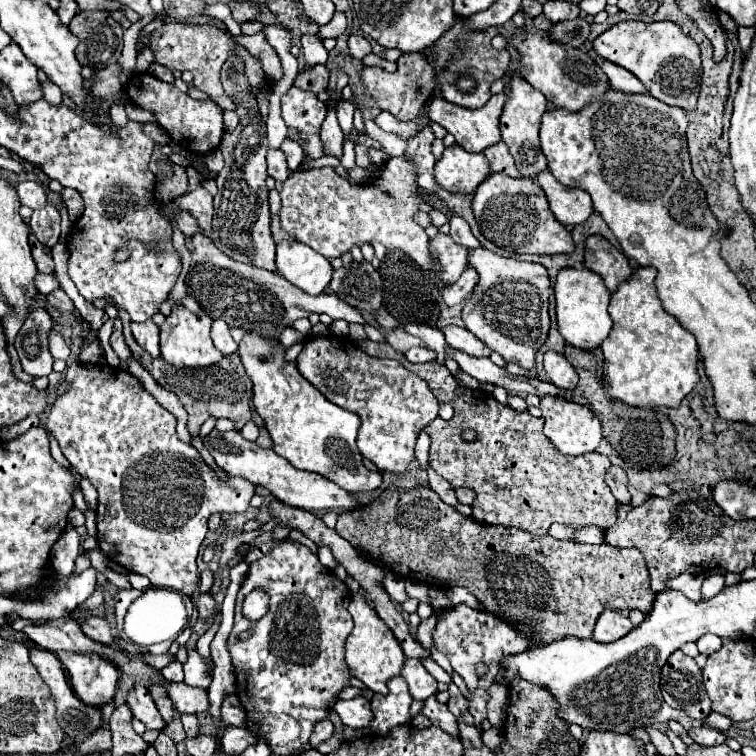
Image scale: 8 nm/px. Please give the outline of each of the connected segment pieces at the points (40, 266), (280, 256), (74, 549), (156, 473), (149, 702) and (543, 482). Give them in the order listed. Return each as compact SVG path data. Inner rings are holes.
M33 234L29 236L29 244L31 244L31 250L33 250L33 260L37 264L37 270L43 272L43 274L51 274L53 272L53 258L51 258L49 250Z
M283 240L277 244L277 272L303 292L321 294L331 282L333 268L307 244Z
M67 526L53 546L53 568L61 576L69 576L75 568L75 558L81 554L81 536L73 526Z
M75 362L67 368L65 380L71 382L71 388L55 400L47 418L47 430L59 442L73 470L85 476L99 494L97 540L101 552L125 570L147 576L153 586L175 588L191 596L199 586L195 560L207 534L207 518L213 512L245 512L257 486L239 476L219 478L191 444L177 438L175 416L159 406L127 370Z
M135 686L129 690L127 704L133 710L133 716L141 720L149 730L163 730L167 724L163 722L159 710L153 704L153 698L145 686Z
M359 340L355 344L369 356L393 358L401 362L407 370L415 372L429 384L439 402L449 402L455 408L455 416L449 422L435 418L425 428L431 436L429 462L433 470L453 488L471 488L475 492L471 508L477 522L517 526L533 536L545 536L553 522L571 528L591 524L609 528L617 524L617 500L605 484L605 472L611 466L607 456L599 452L581 456L559 454L559 450L555 450L543 434L543 418L533 418L529 412L517 412L503 406L483 390L463 388L437 360L411 364L389 344L377 344L371 340ZM465 428L475 430L481 440L465 442L461 438Z

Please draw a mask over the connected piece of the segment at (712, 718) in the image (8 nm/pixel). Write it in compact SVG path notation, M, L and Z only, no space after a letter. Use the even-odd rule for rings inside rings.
M713 711L706 718L706 723L710 727L716 728L723 732L726 732L732 725L732 721L729 718Z

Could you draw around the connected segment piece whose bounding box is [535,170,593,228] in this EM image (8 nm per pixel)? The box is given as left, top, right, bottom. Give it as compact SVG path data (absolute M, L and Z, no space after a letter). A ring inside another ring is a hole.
M549 170L539 172L535 180L543 188L551 212L563 226L573 228L593 214L593 202L585 190L563 186Z

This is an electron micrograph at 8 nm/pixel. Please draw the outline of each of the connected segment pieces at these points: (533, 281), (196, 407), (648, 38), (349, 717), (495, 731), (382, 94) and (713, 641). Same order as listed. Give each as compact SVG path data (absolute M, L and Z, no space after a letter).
M475 248L469 250L469 264L471 268L477 270L479 282L463 306L463 322L469 332L479 336L493 352L501 354L505 362L515 362L521 368L531 370L535 366L535 354L537 350L545 344L547 332L549 332L549 276L545 266L535 264L535 262L523 262L523 260L513 260L513 258L503 258L499 254L493 254L491 250L485 248Z
M123 326L123 336L125 336L125 344L131 350L131 356L139 358L137 362L155 378L155 382L159 386L163 386L165 390L173 392L181 404L185 406L187 414L189 414L189 422L187 422L187 430L191 436L199 434L201 424L211 416L211 418L229 418L235 422L235 430L239 432L249 420L251 420L251 380L245 374L245 368L239 360L237 354L231 356L223 356L221 362L217 366L207 366L207 368L199 368L199 370L187 370L187 368L175 368L169 362L163 362L163 358L151 358L131 336L129 326Z
M619 22L603 32L593 48L605 60L611 60L635 74L657 100L683 110L695 110L701 90L699 46L683 34L675 22Z
M355 696L351 700L337 700L333 710L339 714L341 722L351 728L367 728L373 718L369 700L363 696Z
M489 728L483 732L483 742L493 750L499 752L499 742L501 742L501 730L499 728Z
M423 52L403 54L397 60L397 64L399 64L399 68L393 74L389 74L389 72L385 72L381 68L363 66L363 82L365 82L369 94L375 98L375 102L377 102L377 106L381 110L393 114L399 120L413 120L413 118L417 118L423 104L433 96L433 86L435 86L433 68L425 60Z
M703 634L697 640L697 648L699 648L701 654L713 654L721 648L721 638L715 636L715 634Z

